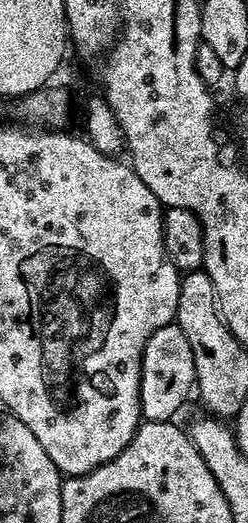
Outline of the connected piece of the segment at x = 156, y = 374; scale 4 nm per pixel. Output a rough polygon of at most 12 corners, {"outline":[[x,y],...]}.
{"outline":[[174,322],[145,342],[143,420],[171,420],[195,388],[193,346]]}

